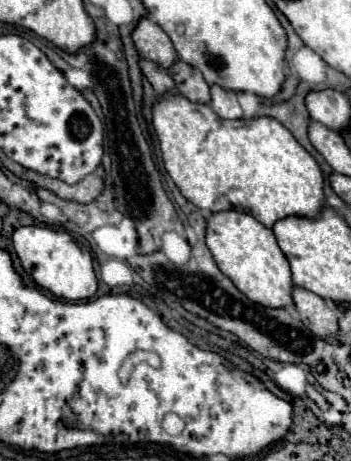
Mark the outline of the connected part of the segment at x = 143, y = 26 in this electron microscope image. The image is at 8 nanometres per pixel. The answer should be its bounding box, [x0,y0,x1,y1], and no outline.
[131,18,177,68]

